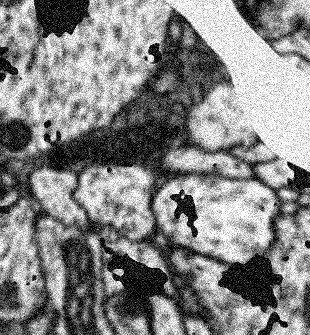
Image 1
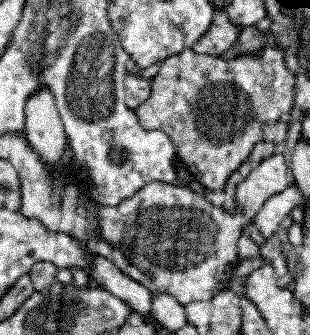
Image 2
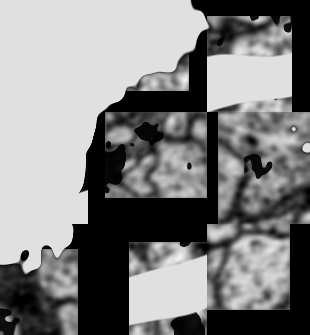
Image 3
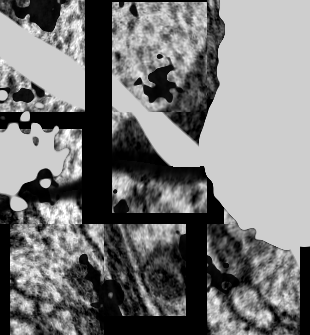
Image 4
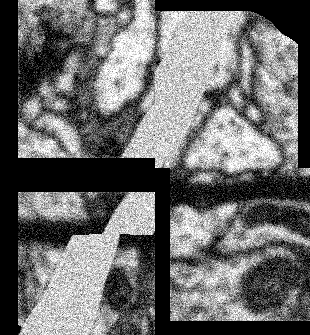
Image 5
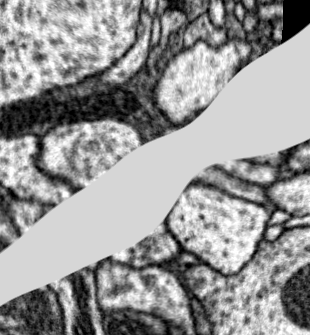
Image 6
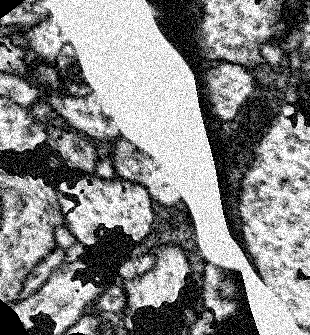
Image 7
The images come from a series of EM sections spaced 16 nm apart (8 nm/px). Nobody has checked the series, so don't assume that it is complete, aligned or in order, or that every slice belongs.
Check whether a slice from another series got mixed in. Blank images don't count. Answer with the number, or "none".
2

